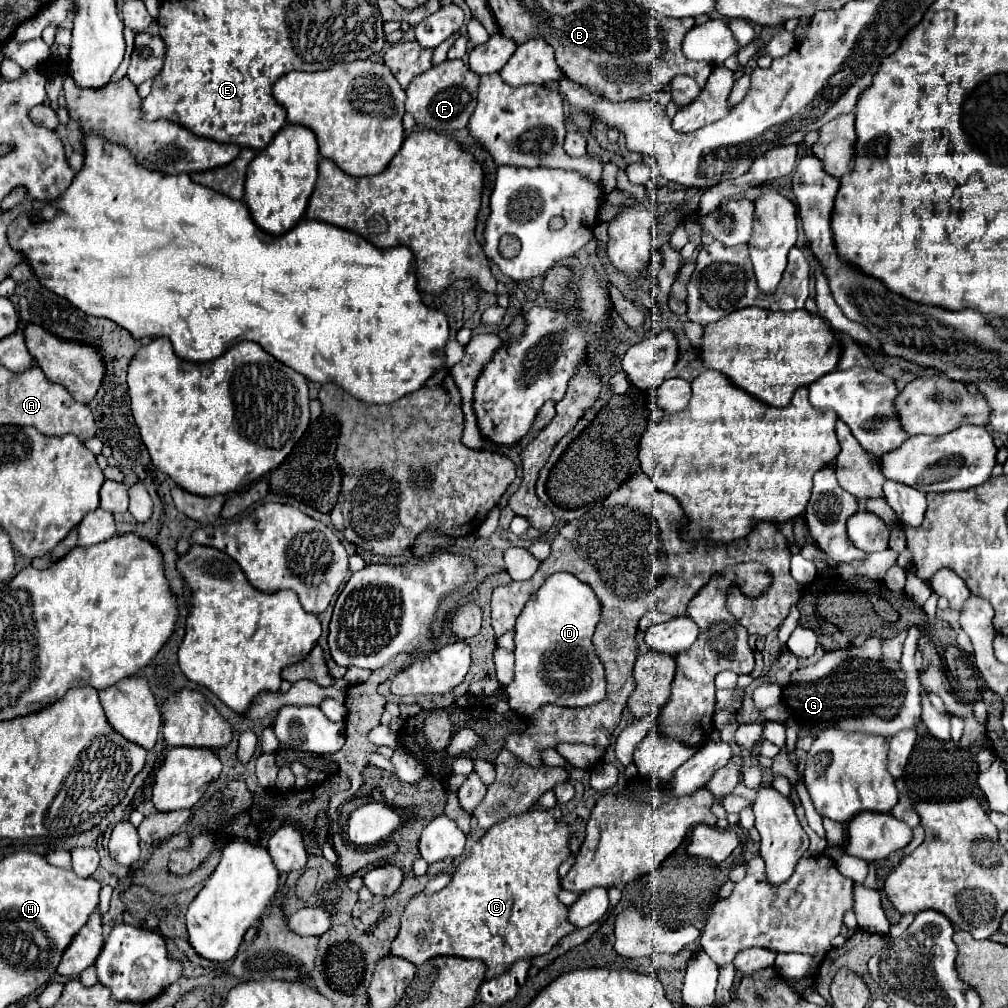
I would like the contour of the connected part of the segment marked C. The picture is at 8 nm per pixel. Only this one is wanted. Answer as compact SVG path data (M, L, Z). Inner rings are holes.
M530 810L530 812L526 812L526 814L512 816L512 818L508 818L508 820L502 820L502 822L498 822L498 824L494 824L494 826L472 846L472 852L468 854L468 858L462 860L462 862L456 866L456 870L452 872L452 880L450 880L450 884L448 884L444 890L440 890L440 892L436 892L436 894L432 894L432 896L424 896L424 894L420 892L420 894L416 894L416 896L408 902L406 912L404 912L404 916L402 916L400 932L398 932L398 936L396 936L396 940L392 942L392 950L390 950L390 952L394 952L396 956L406 958L406 960L412 962L412 964L422 964L422 962L430 960L430 958L436 956L436 954L446 954L446 956L456 954L456 956L462 956L462 958L478 958L478 960L486 962L486 966L488 966L486 980L492 978L492 976L500 976L500 974L506 972L516 960L536 958L536 956L542 956L542 954L550 952L552 946L554 946L560 938L564 938L566 934L578 930L578 926L574 926L574 924L568 920L568 906L558 900L560 880L558 880L558 874L556 874L556 872L558 872L558 866L560 866L564 860L568 860L570 854L572 854L572 850L570 850L570 838L572 838L572 826L566 824L566 822L556 822L556 820L552 818L552 814L548 814L548 810Z

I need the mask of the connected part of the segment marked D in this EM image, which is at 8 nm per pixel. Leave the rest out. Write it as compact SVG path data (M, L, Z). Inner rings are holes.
M570 572L552 574L526 602L516 620L514 680L506 686L510 708L522 716L544 704L590 706L604 698L606 680L602 664L592 664L592 634L602 616L594 592Z

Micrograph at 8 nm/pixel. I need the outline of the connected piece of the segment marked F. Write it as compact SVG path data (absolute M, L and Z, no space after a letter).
M444 60L442 64L432 66L410 82L406 88L406 112L414 116L416 124L428 130L442 134L462 130L468 126L468 120L476 108L478 80L480 76L474 74L462 60Z

